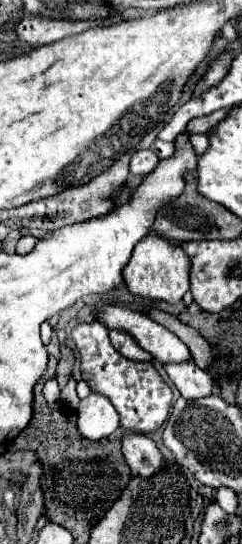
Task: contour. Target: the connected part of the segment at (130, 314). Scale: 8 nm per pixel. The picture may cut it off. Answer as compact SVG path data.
M111 303L107 305L99 315L97 321L101 321L109 329L119 329L131 333L137 343L153 355L159 363L185 363L191 359L189 347L169 329L163 325L151 321L147 315L139 311L131 311L123 305Z

